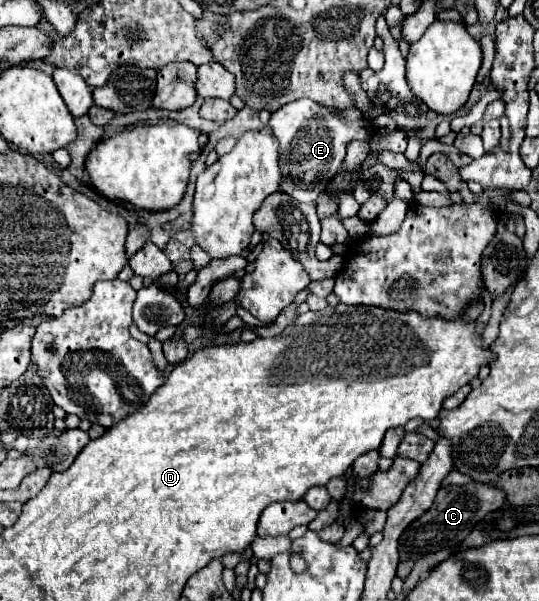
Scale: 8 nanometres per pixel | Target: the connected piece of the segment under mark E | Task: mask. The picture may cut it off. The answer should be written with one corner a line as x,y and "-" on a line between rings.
297,99
295,103
287,103
271,115
269,121
273,135
279,139
279,165
283,173
281,189
297,201
313,203
317,195
325,191
329,179
341,169
345,159
345,149
353,139
369,141
371,129
369,125
351,123
347,117
337,113
331,107
321,107
321,103
313,103
311,99

